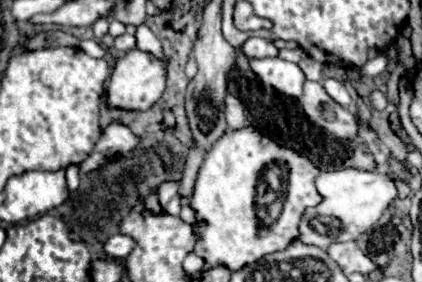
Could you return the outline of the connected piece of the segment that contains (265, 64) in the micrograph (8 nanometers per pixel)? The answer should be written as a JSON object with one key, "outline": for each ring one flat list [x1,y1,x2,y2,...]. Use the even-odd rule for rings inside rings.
{"outline":[[280,57,248,59,248,63,250,63,250,69,260,77,262,83,272,85,276,91,280,91,288,97,302,95,302,83,306,77,296,63,284,61]]}

